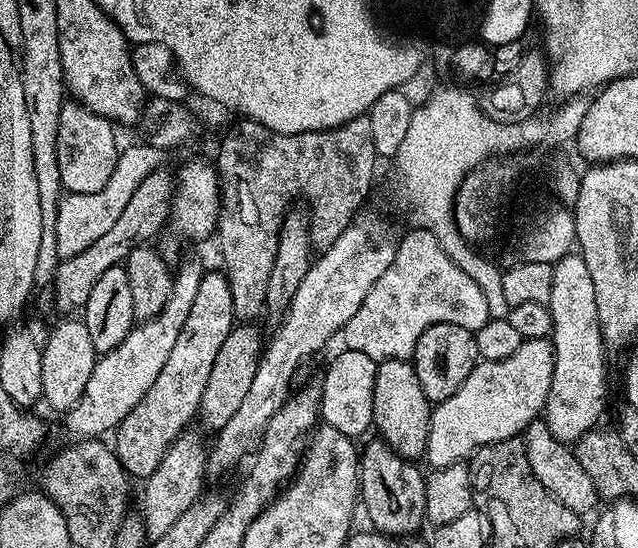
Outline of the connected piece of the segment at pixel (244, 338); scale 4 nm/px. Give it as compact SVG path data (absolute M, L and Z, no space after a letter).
M251 323L235 325L223 341L222 348L215 355L215 362L211 367L211 374L207 379L198 411L200 418L205 418L205 427L210 433L221 431L223 425L227 425L231 417L235 417L240 402L247 397L247 392L251 389L255 369L258 368L258 361L263 350L263 337L261 339L253 326L255 325Z

